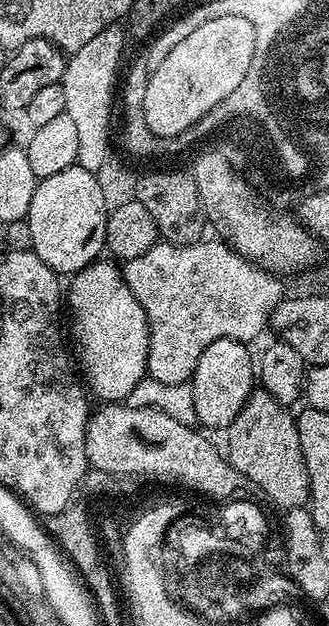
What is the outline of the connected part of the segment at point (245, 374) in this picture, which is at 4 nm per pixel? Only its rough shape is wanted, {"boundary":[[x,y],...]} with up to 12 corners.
{"boundary":[[222,338],[189,379],[200,427],[226,431],[257,382],[248,343]]}

